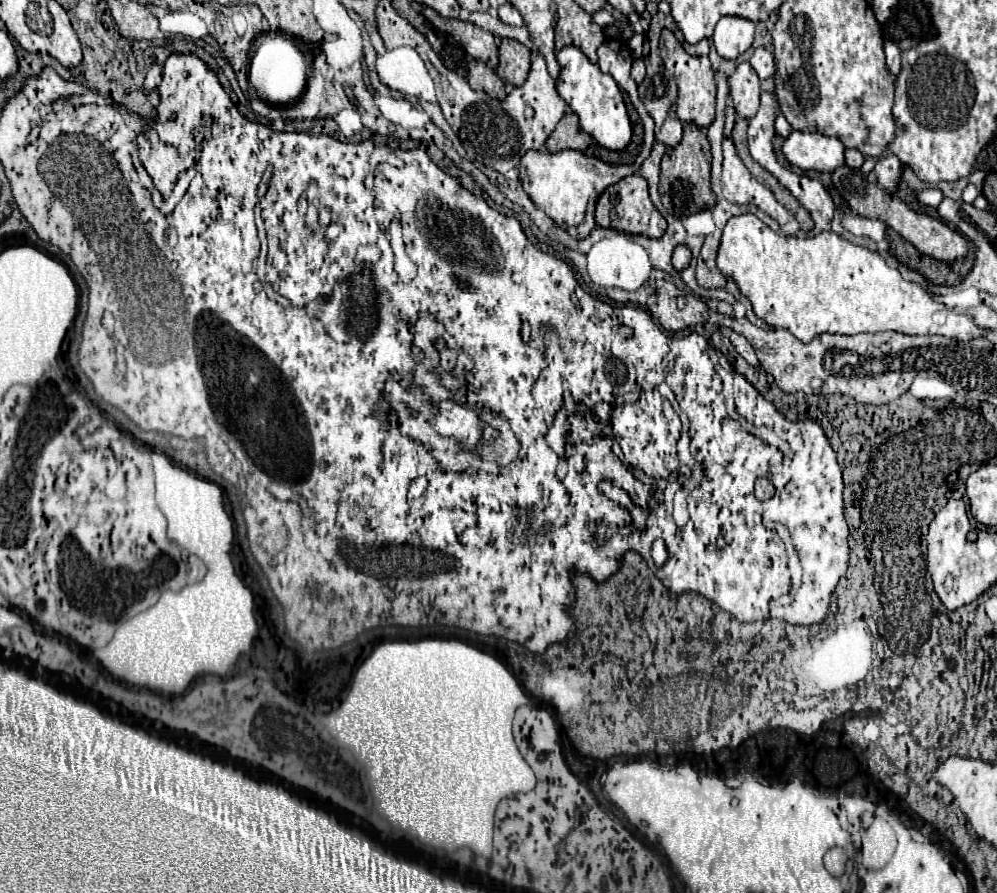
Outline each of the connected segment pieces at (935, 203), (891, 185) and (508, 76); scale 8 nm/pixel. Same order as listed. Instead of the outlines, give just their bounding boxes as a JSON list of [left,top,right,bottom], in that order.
[[917,187,943,207],[873,155,901,195],[499,39,531,85]]

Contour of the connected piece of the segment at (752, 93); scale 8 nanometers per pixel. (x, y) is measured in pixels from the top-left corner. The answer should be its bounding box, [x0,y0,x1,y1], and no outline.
[729,63,759,119]

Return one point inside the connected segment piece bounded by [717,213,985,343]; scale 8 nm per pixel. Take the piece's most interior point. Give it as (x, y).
(808, 285)

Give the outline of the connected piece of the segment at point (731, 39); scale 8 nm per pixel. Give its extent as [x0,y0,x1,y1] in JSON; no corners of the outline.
[713,17,753,59]

